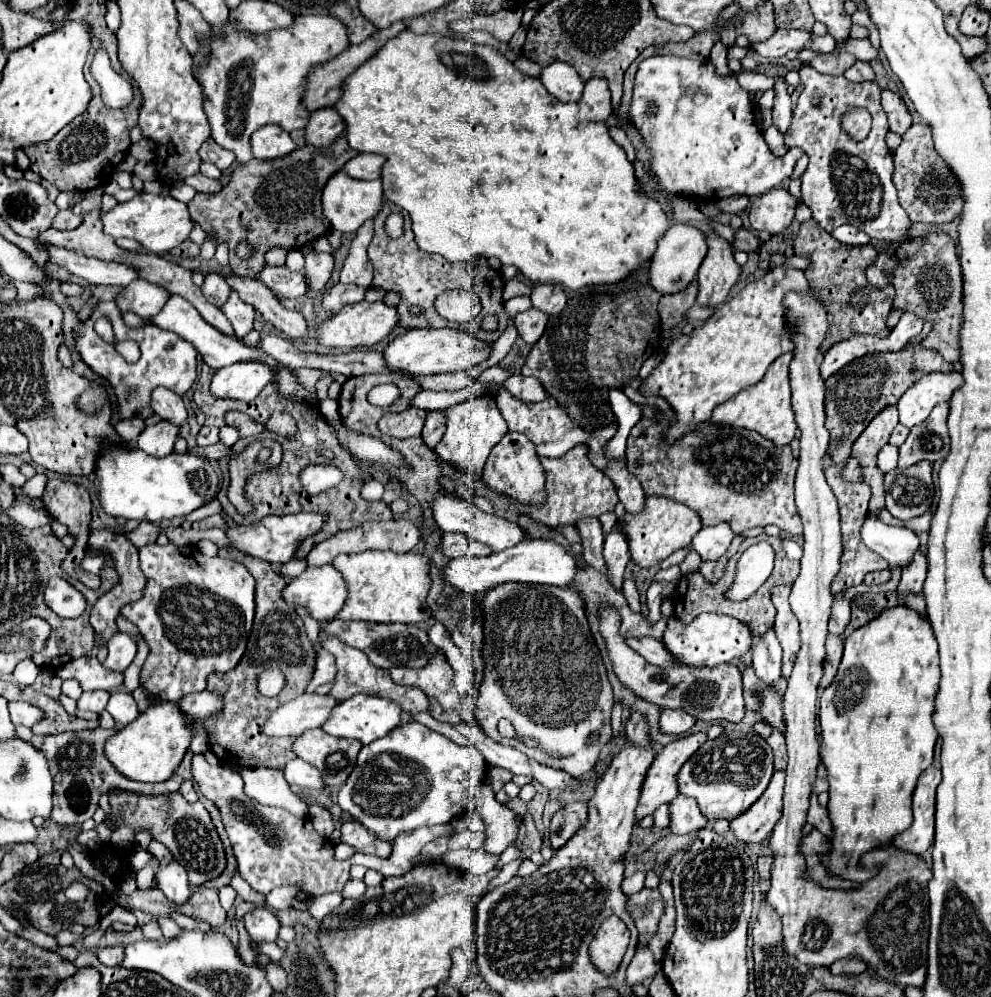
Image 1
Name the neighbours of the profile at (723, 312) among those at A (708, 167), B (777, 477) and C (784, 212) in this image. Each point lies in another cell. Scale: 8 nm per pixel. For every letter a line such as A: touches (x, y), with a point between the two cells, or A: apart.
A: apart
B: touches (684, 432)
C: apart

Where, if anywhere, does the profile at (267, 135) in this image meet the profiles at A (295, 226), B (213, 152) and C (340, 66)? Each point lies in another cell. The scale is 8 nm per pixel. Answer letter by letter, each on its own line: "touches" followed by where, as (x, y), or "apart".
A: touches (275, 157)
B: apart
C: apart

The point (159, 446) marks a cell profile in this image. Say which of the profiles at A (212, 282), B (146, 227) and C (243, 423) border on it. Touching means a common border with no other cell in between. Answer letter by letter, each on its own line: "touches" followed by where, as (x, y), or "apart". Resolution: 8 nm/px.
A: apart
B: apart
C: apart

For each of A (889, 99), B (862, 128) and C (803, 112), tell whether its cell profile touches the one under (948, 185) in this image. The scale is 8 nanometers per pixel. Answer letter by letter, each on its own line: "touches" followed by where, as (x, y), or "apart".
A: touches (908, 128)
B: apart
C: touches (893, 169)

